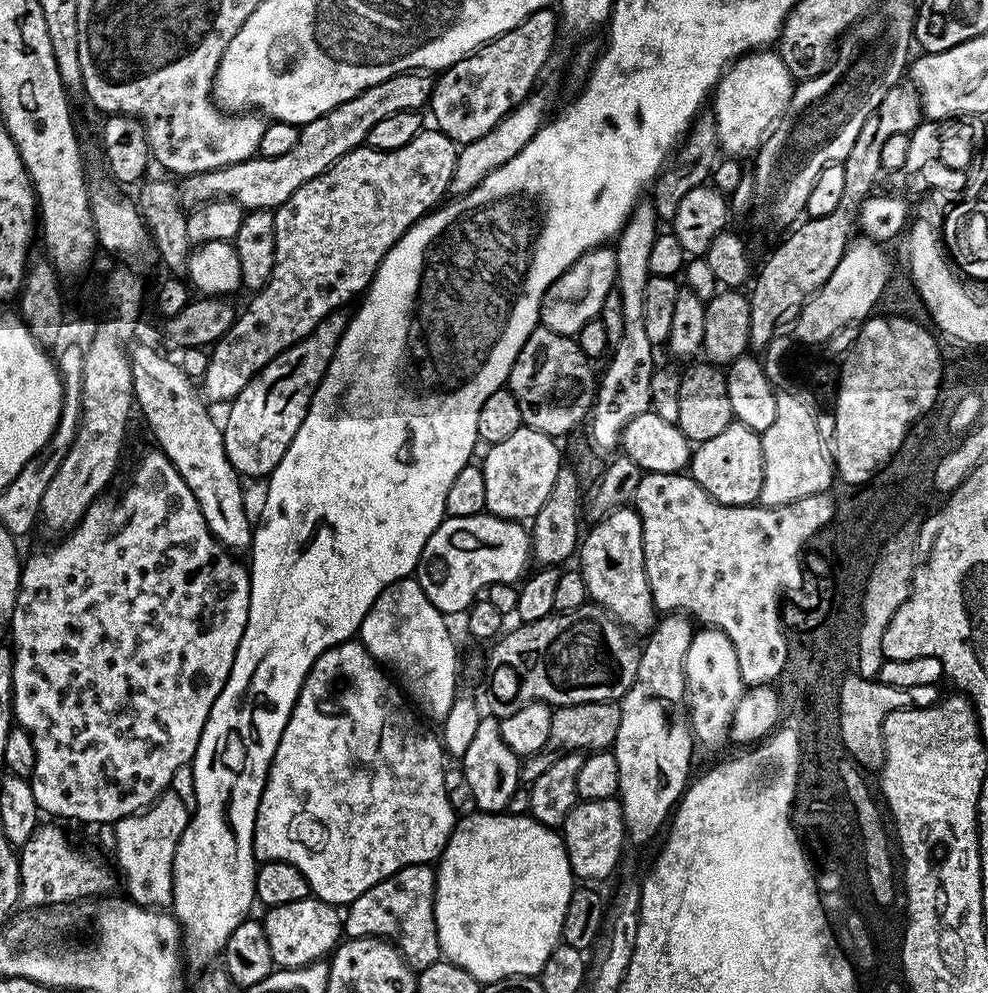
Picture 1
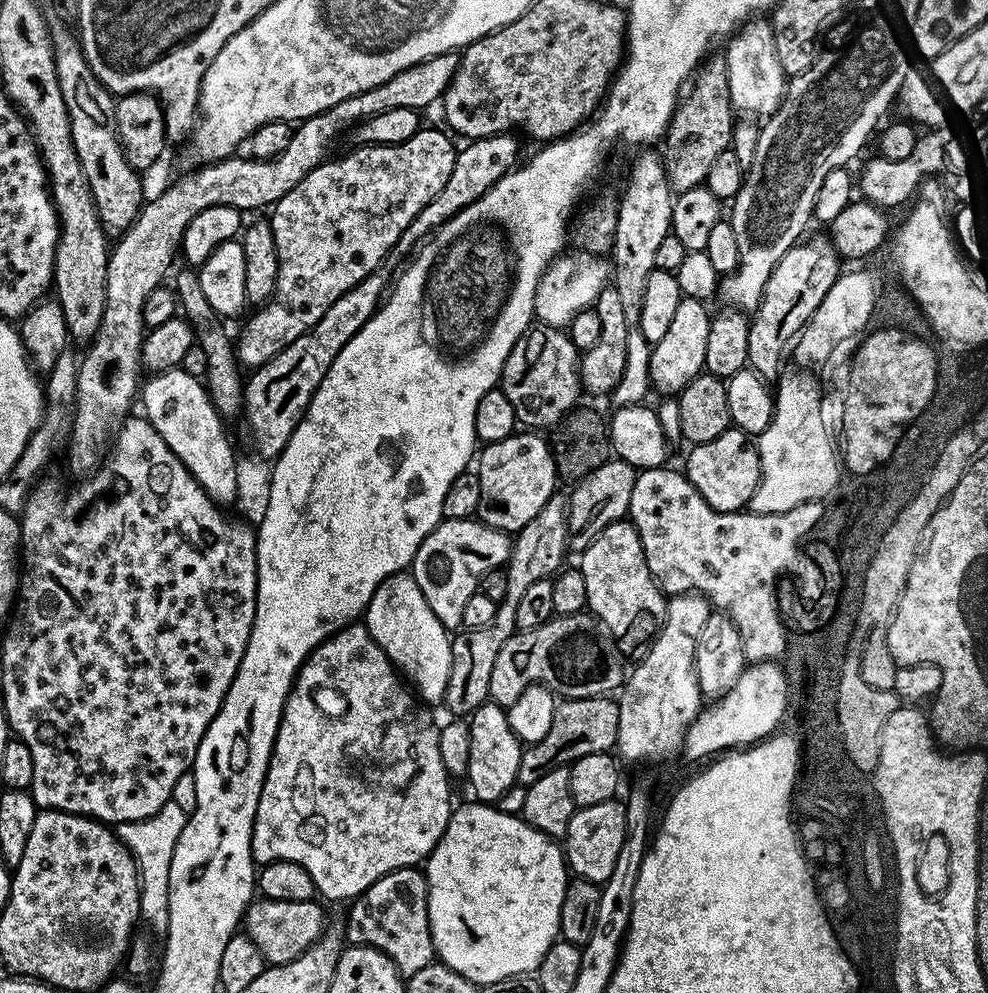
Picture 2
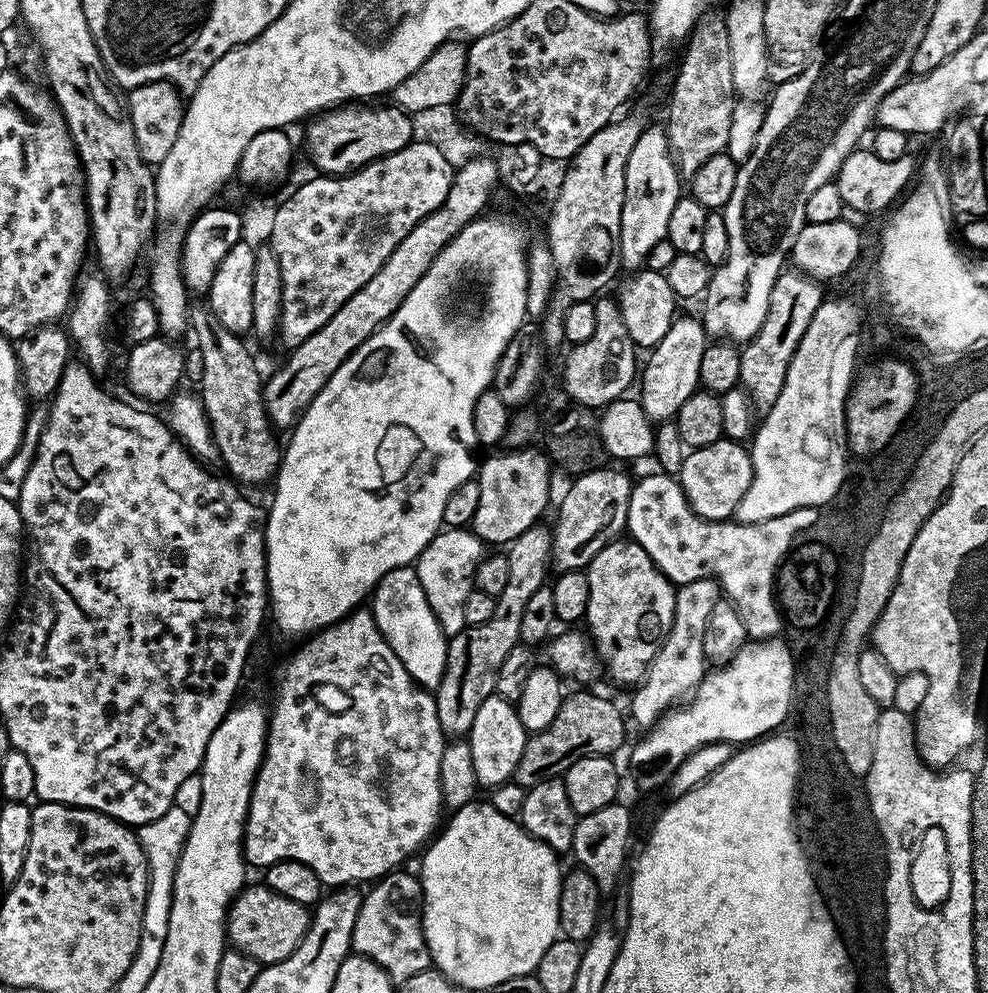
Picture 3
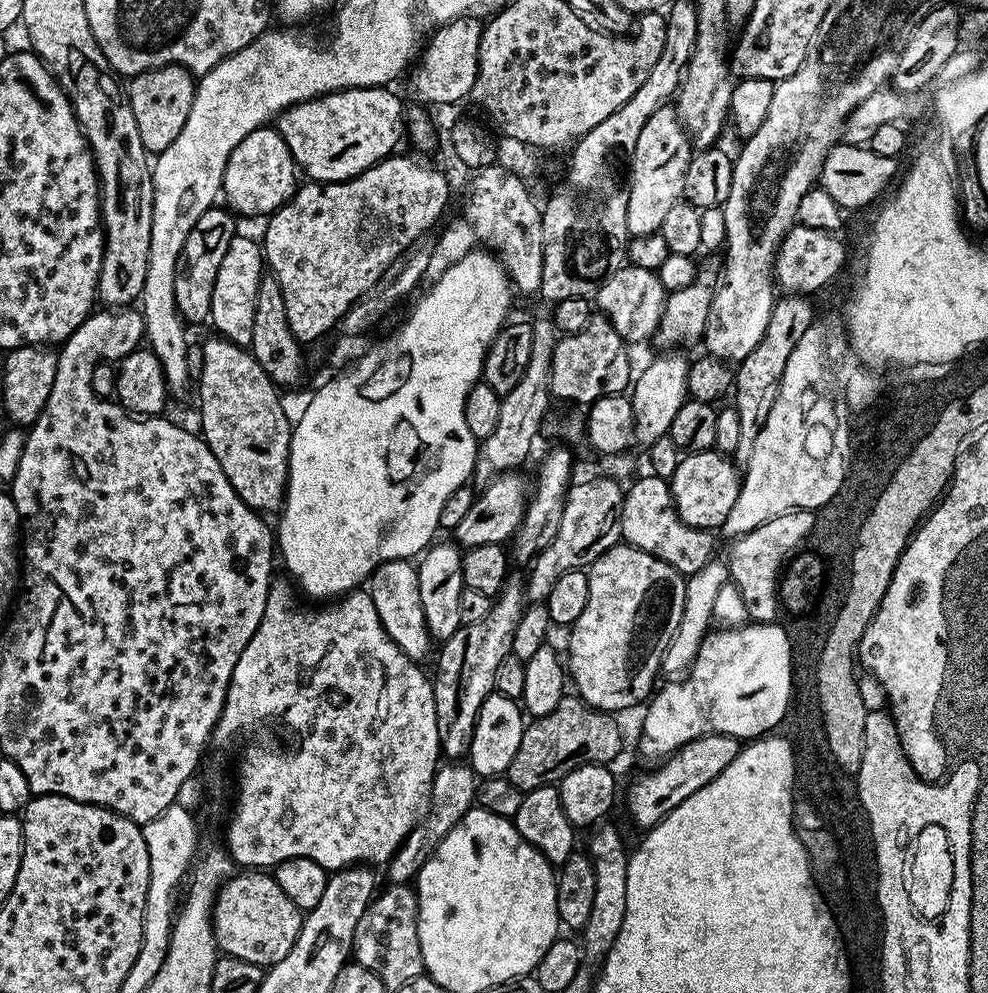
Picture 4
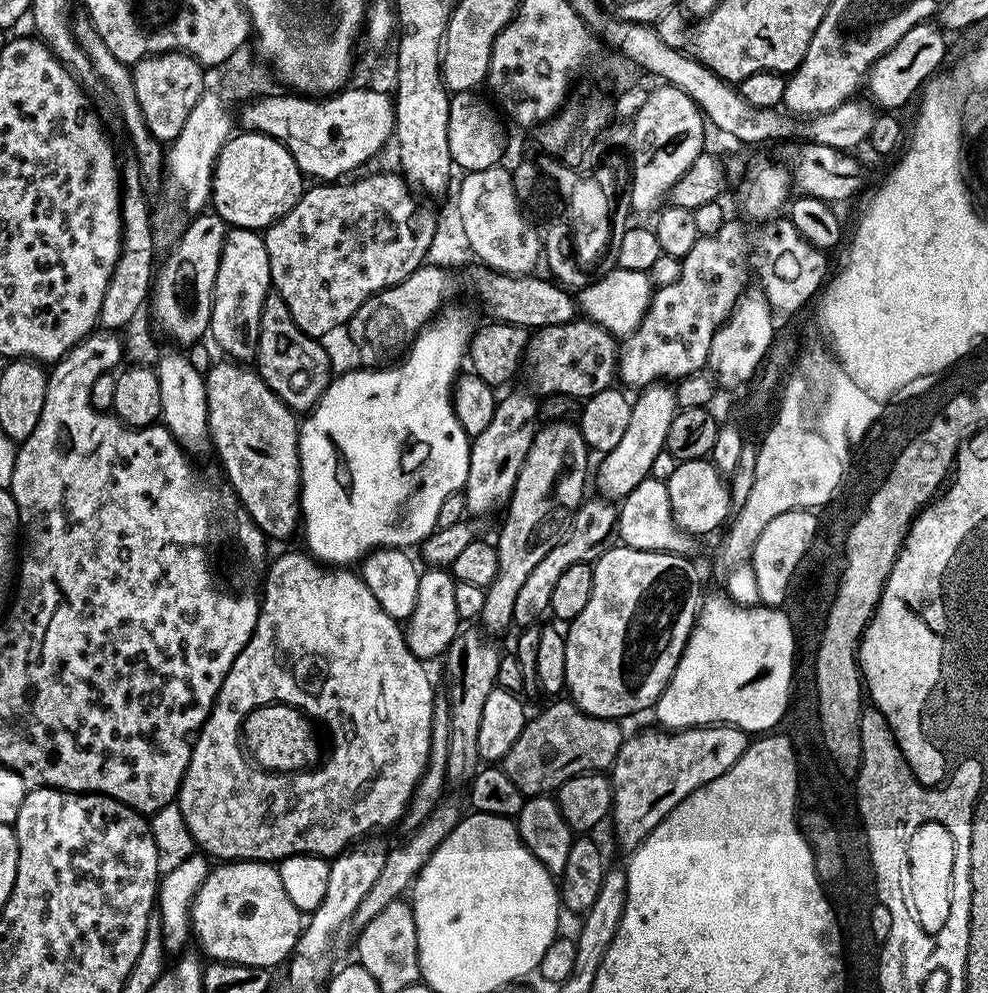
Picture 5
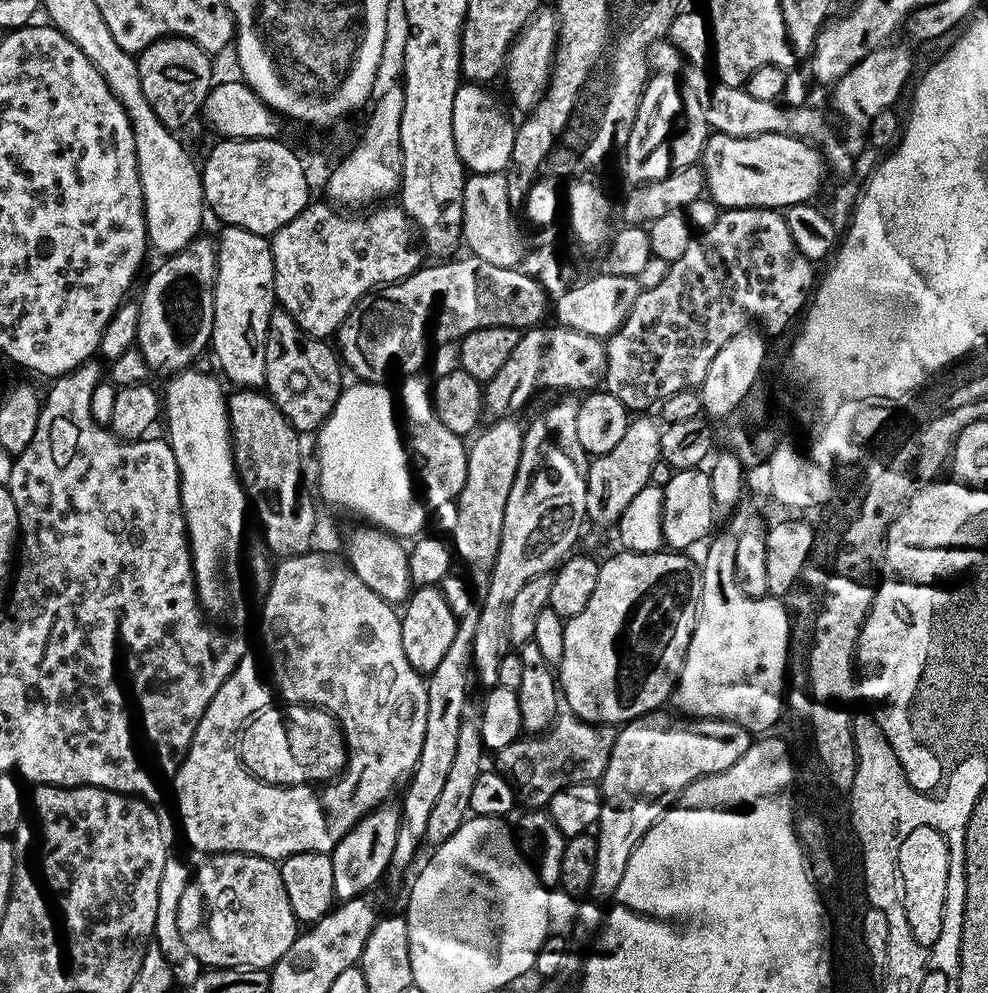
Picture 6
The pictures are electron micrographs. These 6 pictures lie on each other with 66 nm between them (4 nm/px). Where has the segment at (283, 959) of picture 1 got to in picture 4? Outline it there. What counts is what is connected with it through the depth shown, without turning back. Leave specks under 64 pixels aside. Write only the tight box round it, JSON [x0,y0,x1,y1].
[212,870,302,966]

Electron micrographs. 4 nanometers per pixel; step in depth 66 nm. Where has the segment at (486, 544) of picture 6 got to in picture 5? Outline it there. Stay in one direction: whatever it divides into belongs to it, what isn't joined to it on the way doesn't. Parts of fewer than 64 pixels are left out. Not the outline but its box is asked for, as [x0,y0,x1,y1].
[462,391,537,516]

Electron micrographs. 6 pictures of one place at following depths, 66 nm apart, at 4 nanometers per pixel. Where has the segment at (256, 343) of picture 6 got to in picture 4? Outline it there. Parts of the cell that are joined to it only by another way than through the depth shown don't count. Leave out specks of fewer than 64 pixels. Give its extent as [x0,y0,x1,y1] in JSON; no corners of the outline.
[210,234,266,346]

